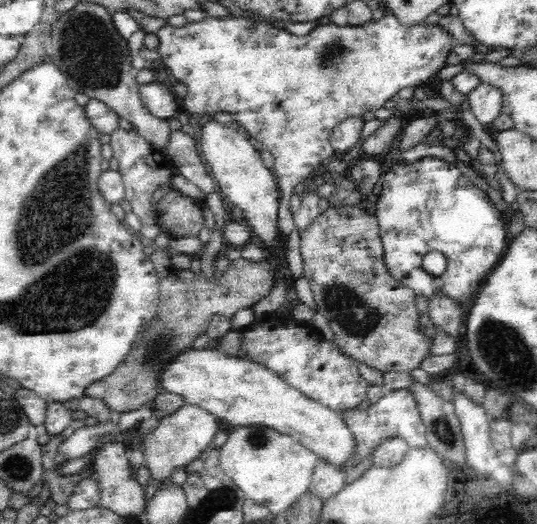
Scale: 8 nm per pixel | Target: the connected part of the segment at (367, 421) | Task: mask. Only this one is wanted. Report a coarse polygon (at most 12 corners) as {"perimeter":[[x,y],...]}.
{"perimeter":[[410,390],[386,391],[368,410],[339,412],[358,465],[382,438],[427,444]]}

